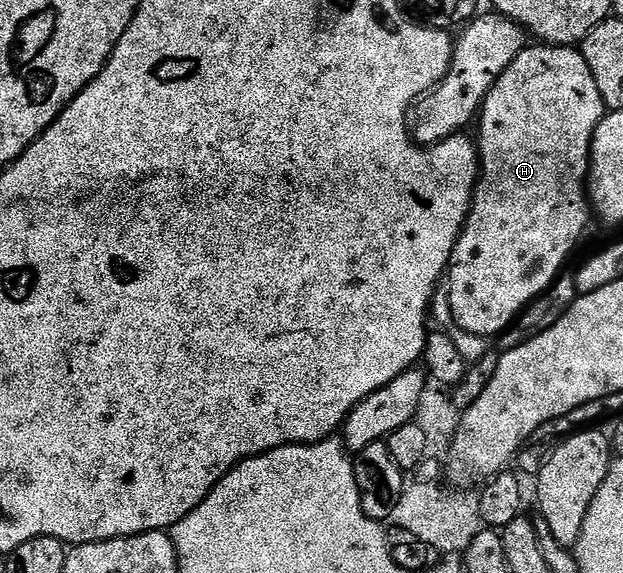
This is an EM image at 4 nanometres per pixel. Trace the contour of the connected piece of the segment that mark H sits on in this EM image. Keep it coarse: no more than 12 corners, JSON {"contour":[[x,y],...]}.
{"contour":[[526,46],[478,116],[446,273],[494,338],[588,228],[606,115],[583,51]]}

